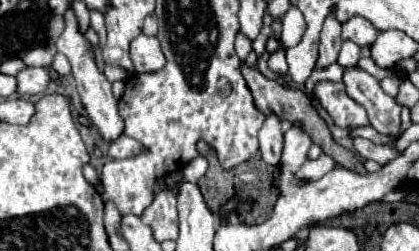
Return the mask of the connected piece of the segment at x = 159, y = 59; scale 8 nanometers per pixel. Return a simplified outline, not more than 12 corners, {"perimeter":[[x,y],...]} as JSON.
{"perimeter":[[137,36],[131,42],[135,72],[165,66],[159,40]]}

